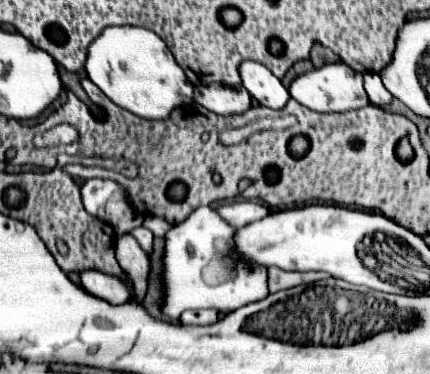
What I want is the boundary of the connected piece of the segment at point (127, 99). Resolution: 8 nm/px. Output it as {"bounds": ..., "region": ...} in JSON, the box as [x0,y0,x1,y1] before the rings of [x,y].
{"bounds":[85,28,193,120],"region":[[[105,28],[103,34],[89,46],[85,72],[111,102],[145,120],[165,120],[173,108],[193,102],[193,86],[183,68],[175,62],[167,44],[147,28]]]}

